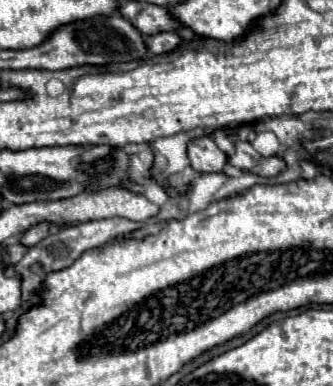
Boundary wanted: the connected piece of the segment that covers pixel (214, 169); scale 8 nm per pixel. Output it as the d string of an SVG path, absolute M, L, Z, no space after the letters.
M195 137L187 143L191 167L199 173L223 173L227 155L215 145L211 137Z

